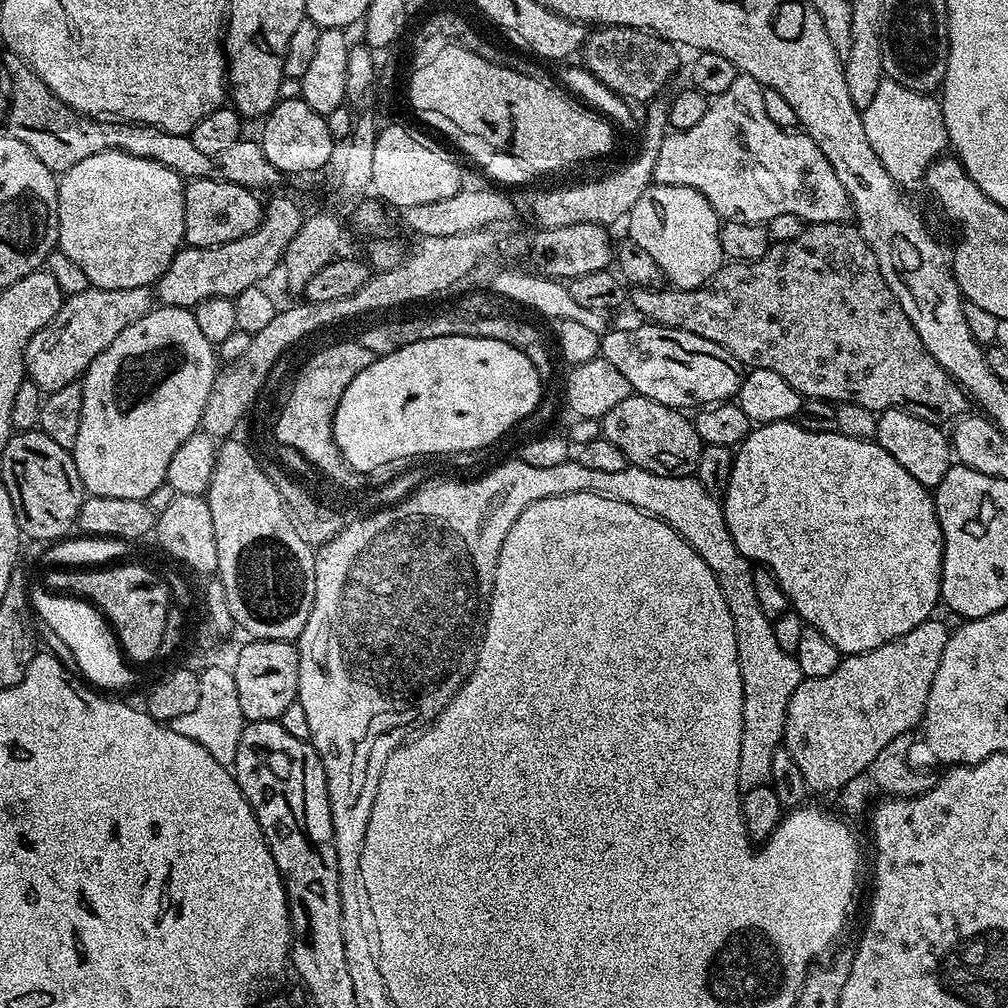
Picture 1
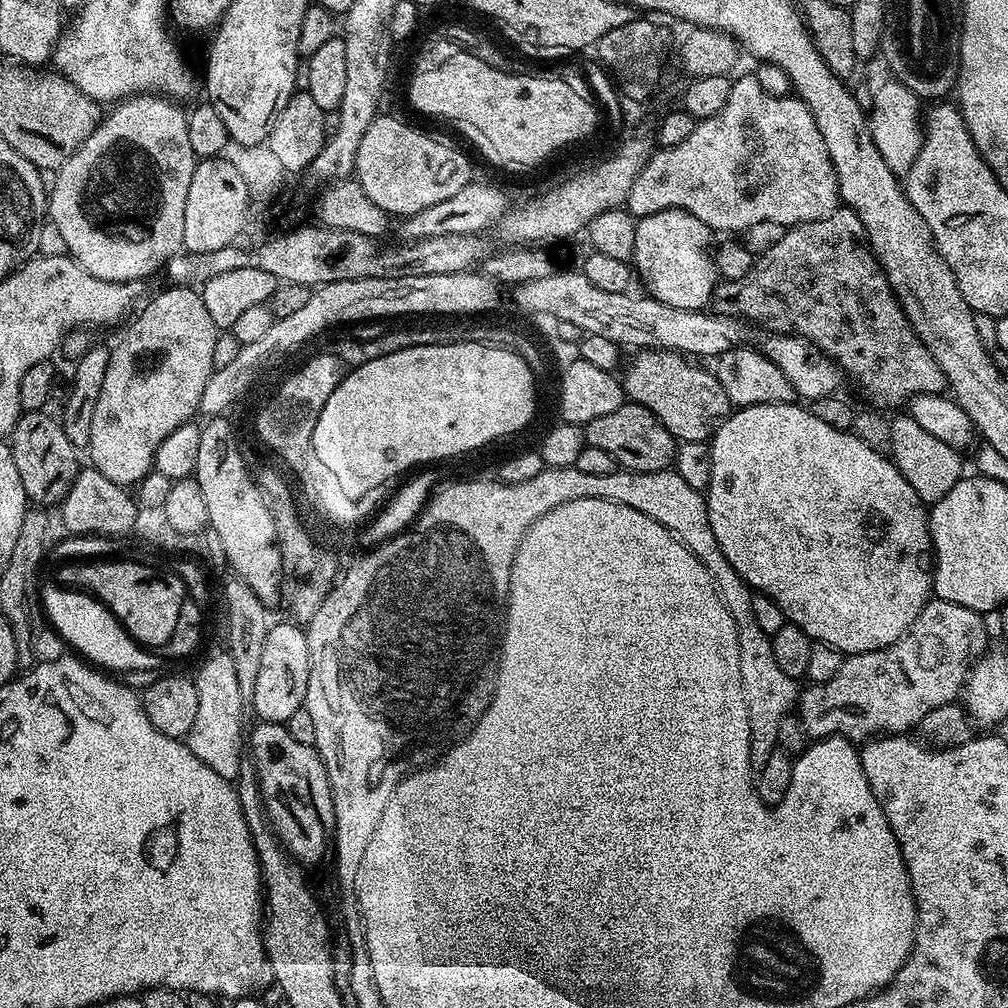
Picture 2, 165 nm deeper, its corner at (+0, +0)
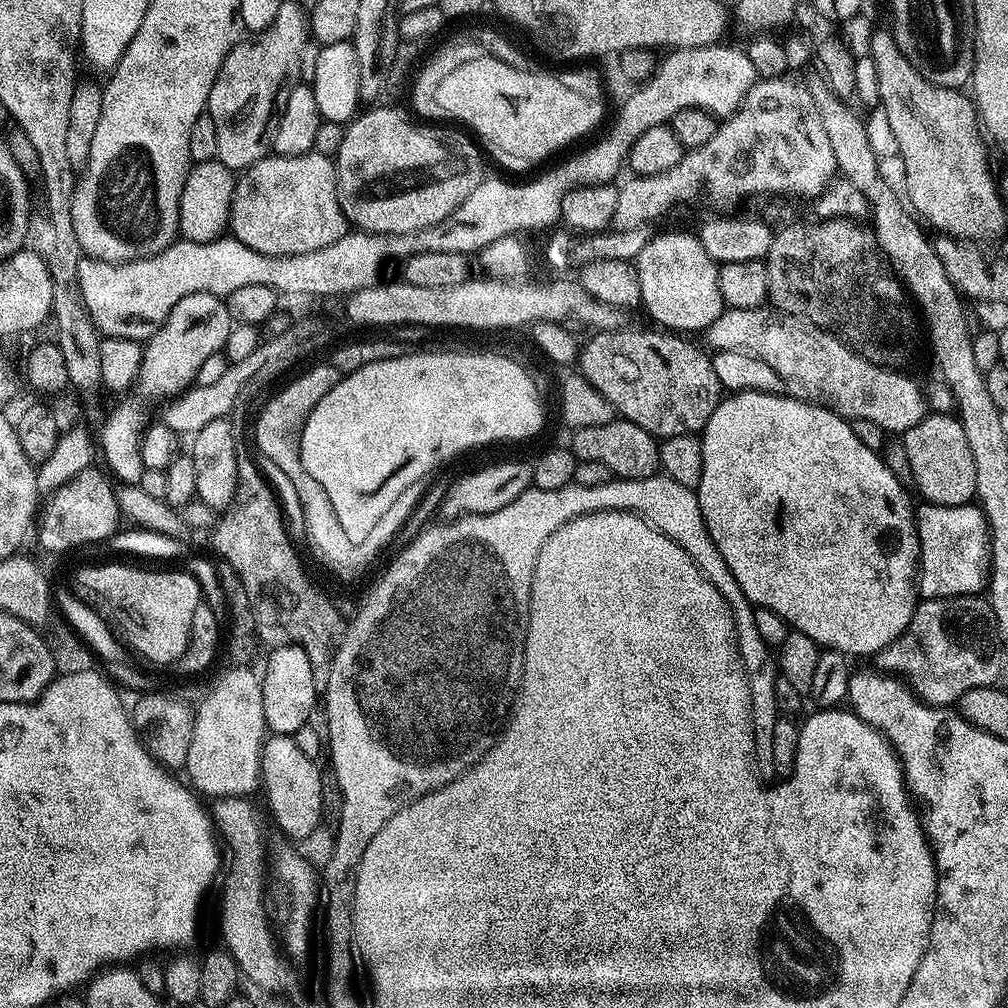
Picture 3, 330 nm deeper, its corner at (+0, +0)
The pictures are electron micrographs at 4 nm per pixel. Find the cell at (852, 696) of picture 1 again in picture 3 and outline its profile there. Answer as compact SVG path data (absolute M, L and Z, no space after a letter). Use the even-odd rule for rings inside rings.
M973 594L921 599L910 626L906 626L897 640L876 653L874 663L877 669L903 678L925 704L952 706L966 690L995 685L1000 680L1001 659L996 619L987 599Z

